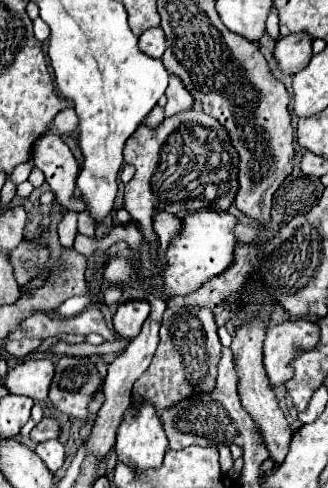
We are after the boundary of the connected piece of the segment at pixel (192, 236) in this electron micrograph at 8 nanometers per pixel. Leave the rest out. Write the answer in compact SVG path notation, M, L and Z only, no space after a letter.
M201 211L191 213L183 219L181 237L175 239L165 257L167 269L163 273L163 293L165 295L191 295L195 293L205 281L223 273L231 261L233 251L237 247L231 229L237 225L237 219L231 213L217 213L217 211Z

